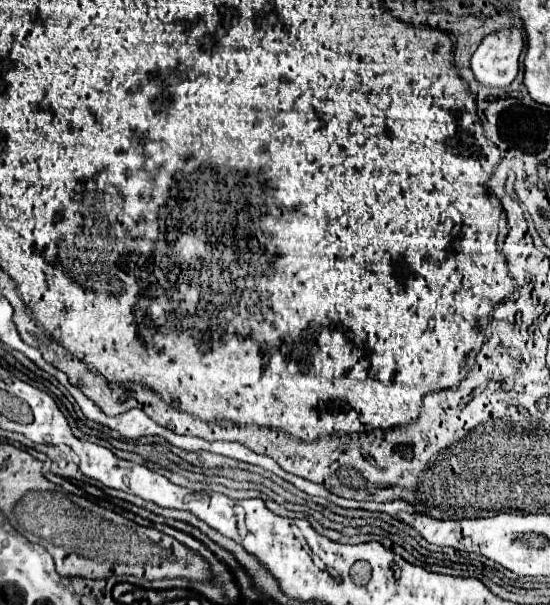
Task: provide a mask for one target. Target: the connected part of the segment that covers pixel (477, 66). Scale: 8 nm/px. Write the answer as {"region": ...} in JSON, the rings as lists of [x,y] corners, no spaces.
{"region":[[[517,28],[493,32],[483,38],[481,48],[471,56],[475,80],[483,86],[509,86],[519,70],[523,34]]]}

